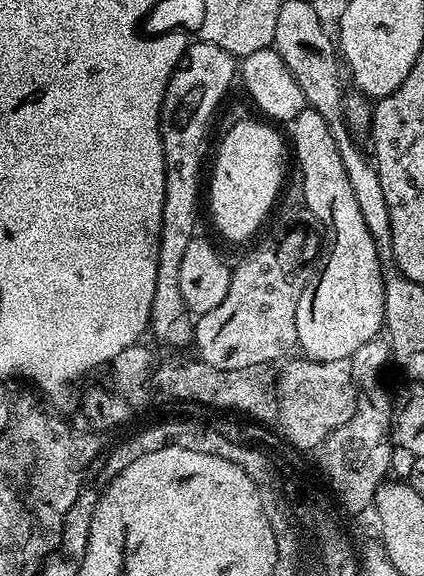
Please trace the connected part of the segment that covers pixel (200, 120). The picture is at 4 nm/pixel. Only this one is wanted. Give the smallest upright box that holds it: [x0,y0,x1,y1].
[149,41,237,347]

